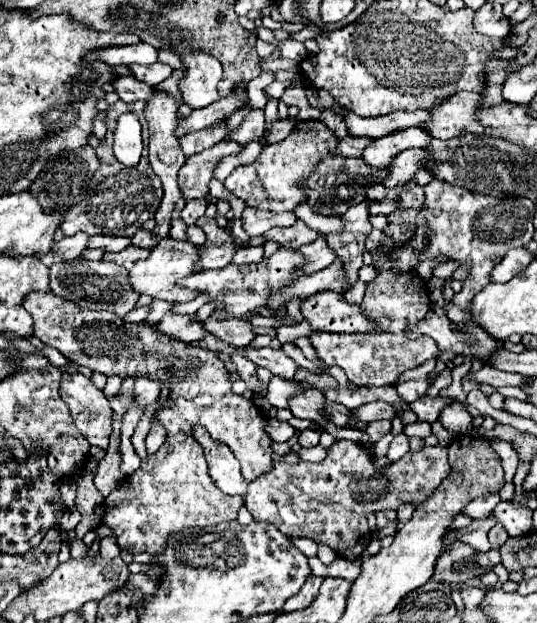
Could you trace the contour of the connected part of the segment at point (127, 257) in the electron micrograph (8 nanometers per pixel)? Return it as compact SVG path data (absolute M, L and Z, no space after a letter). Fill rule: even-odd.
M126 247L124 251L118 251L118 253L104 253L102 255L102 261L112 261L112 263L118 263L122 265L124 269L130 269L136 261L140 259L146 259L150 255L148 249L138 249L138 247Z

